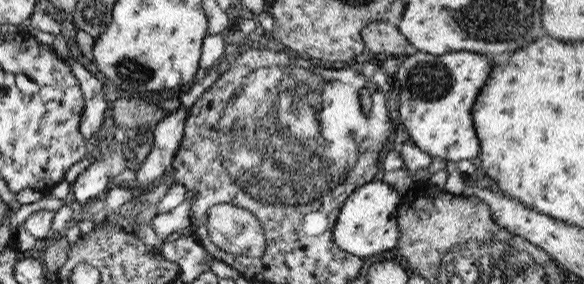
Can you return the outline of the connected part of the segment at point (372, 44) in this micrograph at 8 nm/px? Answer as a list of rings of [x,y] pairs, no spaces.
[[[385,19],[369,22],[360,31],[365,47],[374,55],[379,54],[382,58],[388,55],[407,56],[405,48],[411,44],[399,33],[397,26],[387,23]]]

